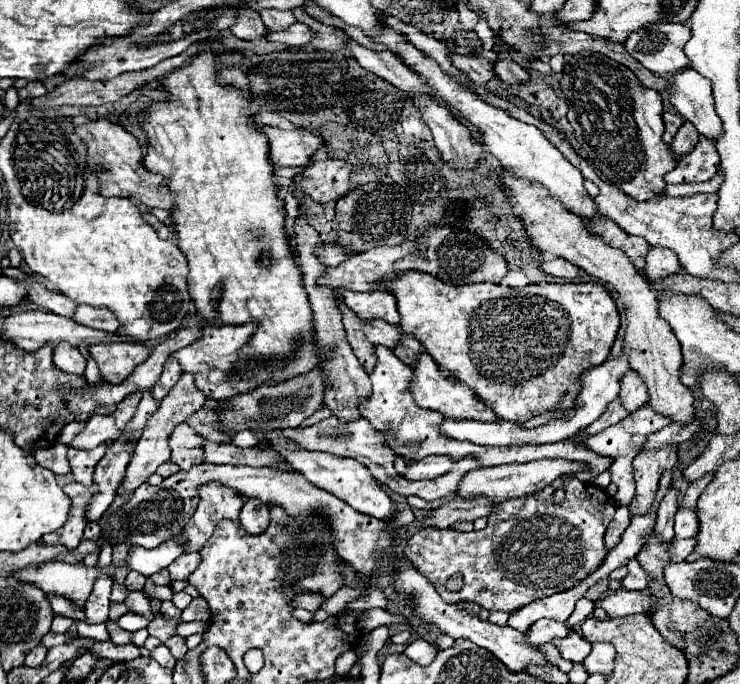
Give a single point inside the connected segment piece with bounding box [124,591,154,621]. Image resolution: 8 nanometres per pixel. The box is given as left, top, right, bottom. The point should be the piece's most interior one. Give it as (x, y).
(140, 604)

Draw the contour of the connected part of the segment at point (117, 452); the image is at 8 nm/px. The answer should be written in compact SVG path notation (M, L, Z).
M120 437L114 445L110 445L106 449L106 455L96 465L92 481L98 485L98 491L92 497L92 503L88 503L86 521L98 523L102 519L104 511L108 509L108 505L114 501L118 485L124 479L124 471L130 463L130 453L126 451L128 445L132 445L132 443L126 441L124 437Z

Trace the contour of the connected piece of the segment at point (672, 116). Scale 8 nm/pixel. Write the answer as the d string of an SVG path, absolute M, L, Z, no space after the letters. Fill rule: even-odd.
M664 113L662 119L664 119L664 125L666 125L666 131L664 131L662 139L664 139L664 143L672 143L674 135L682 127L682 117L678 113Z

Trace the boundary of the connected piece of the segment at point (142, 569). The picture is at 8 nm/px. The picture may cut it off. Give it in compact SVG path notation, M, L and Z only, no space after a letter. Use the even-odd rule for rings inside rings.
M172 535L172 539L164 541L156 549L144 549L144 547L130 547L126 567L128 571L138 571L144 577L150 577L162 569L166 569L172 561L176 561L184 553L186 539L184 535Z

